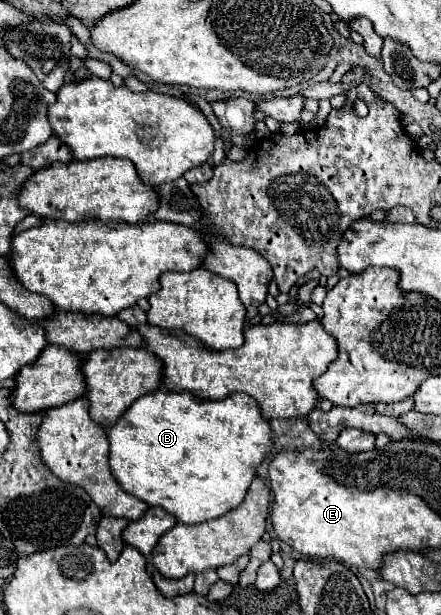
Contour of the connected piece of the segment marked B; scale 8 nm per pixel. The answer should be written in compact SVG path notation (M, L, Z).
M152 391L136 399L108 429L110 471L116 483L148 507L162 507L178 523L204 523L238 507L256 477L256 469L270 451L272 431L260 415L258 403L246 393L230 393L220 401L198 401L192 393Z

